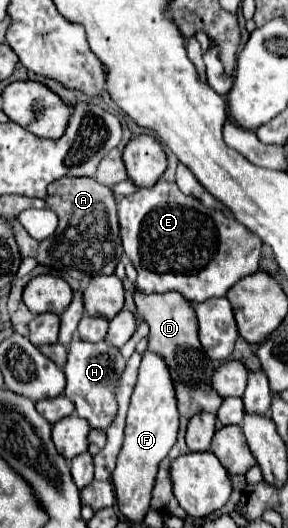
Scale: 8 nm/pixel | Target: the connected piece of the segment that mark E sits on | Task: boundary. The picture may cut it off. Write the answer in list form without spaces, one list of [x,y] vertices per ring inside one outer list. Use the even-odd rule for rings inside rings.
[[[159,180],[153,188],[141,188],[119,202],[119,224],[123,250],[137,270],[137,290],[141,292],[181,292],[191,302],[205,302],[213,296],[225,296],[243,276],[259,268],[263,242],[253,232],[245,230],[239,222],[221,210],[205,208],[197,198],[185,196],[175,182]]]

